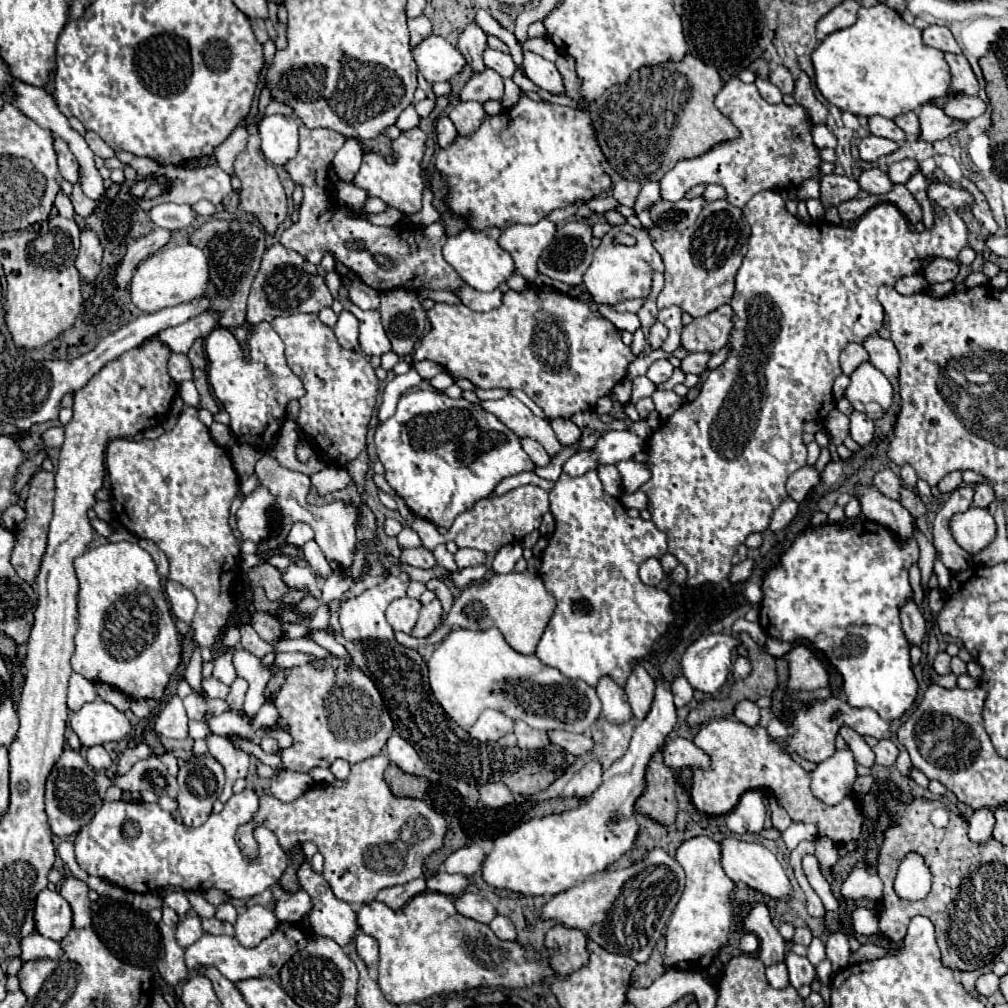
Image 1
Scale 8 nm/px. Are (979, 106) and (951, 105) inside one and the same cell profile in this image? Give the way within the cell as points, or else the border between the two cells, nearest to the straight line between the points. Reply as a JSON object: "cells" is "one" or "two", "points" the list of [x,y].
{"cells":"one","points":[[973,110]]}

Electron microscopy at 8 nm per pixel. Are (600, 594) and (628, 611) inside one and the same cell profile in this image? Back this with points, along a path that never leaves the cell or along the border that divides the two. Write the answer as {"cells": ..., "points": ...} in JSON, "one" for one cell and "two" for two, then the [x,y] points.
{"cells":"one","points":[[630,606]]}

